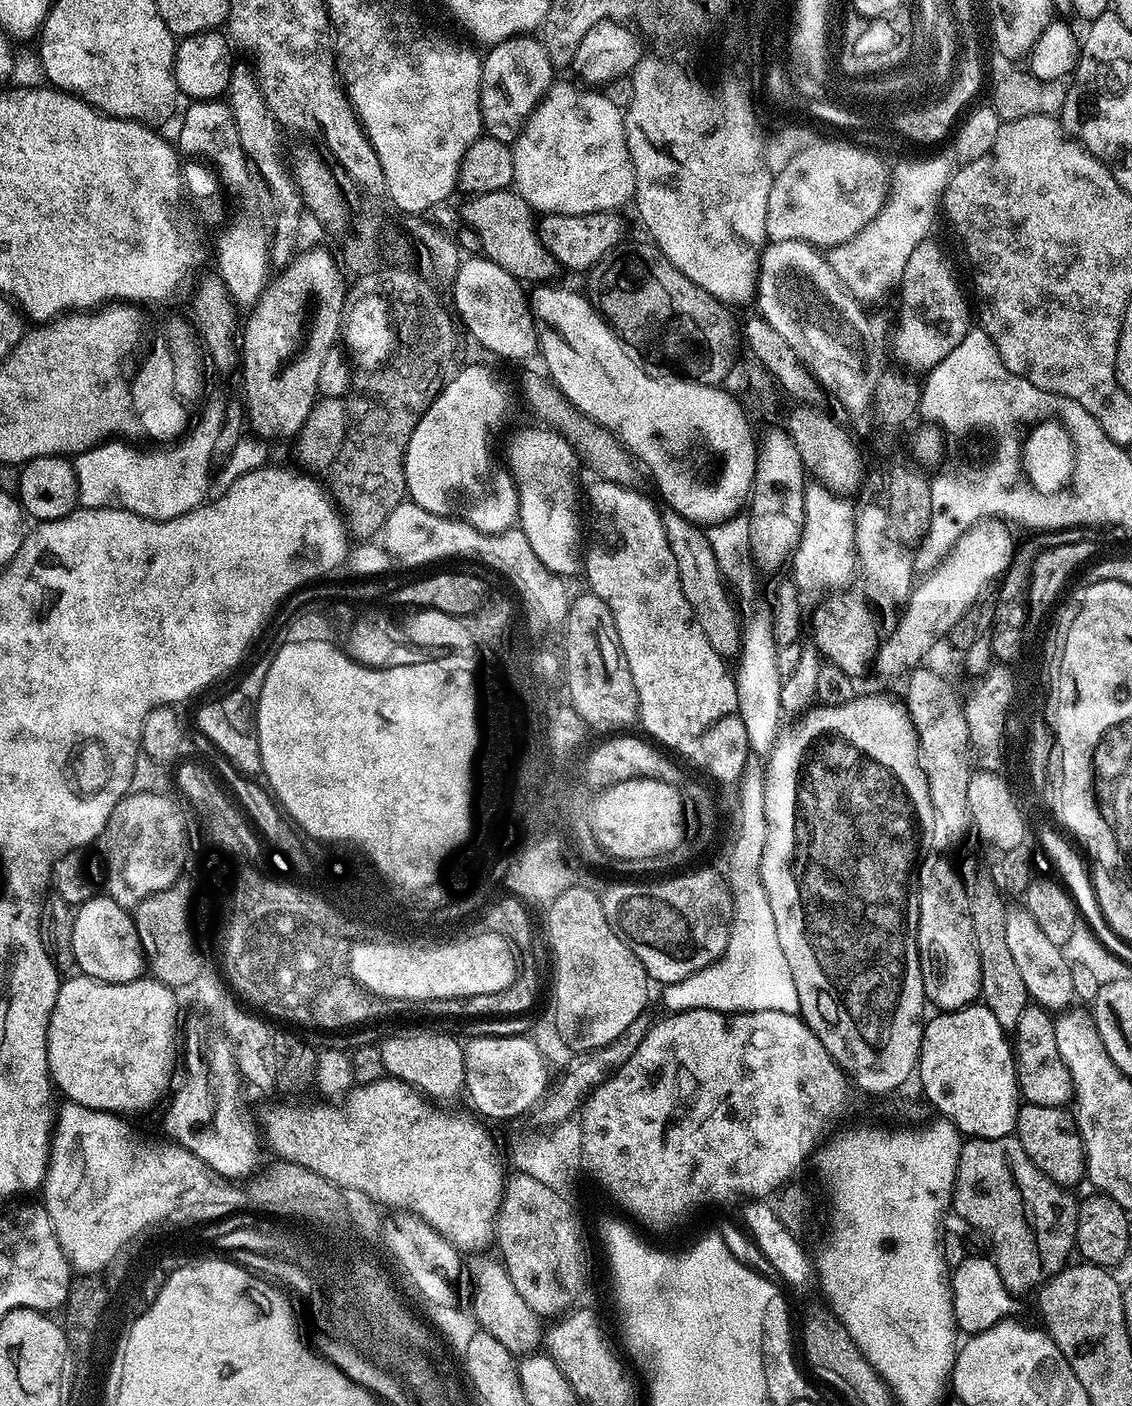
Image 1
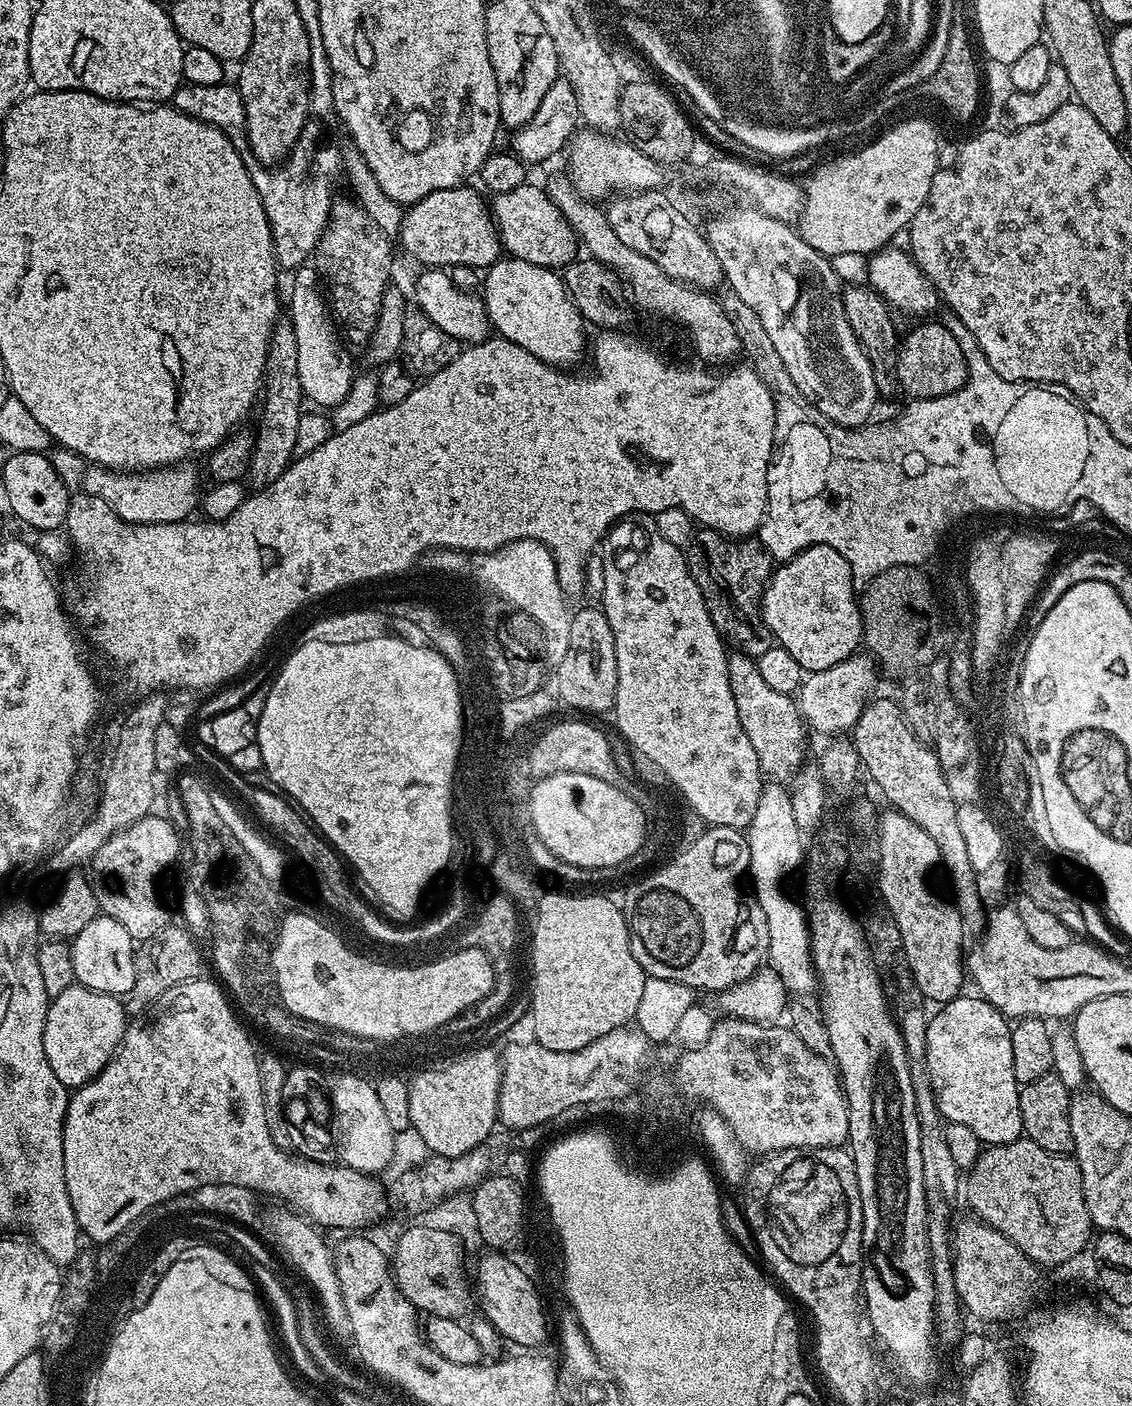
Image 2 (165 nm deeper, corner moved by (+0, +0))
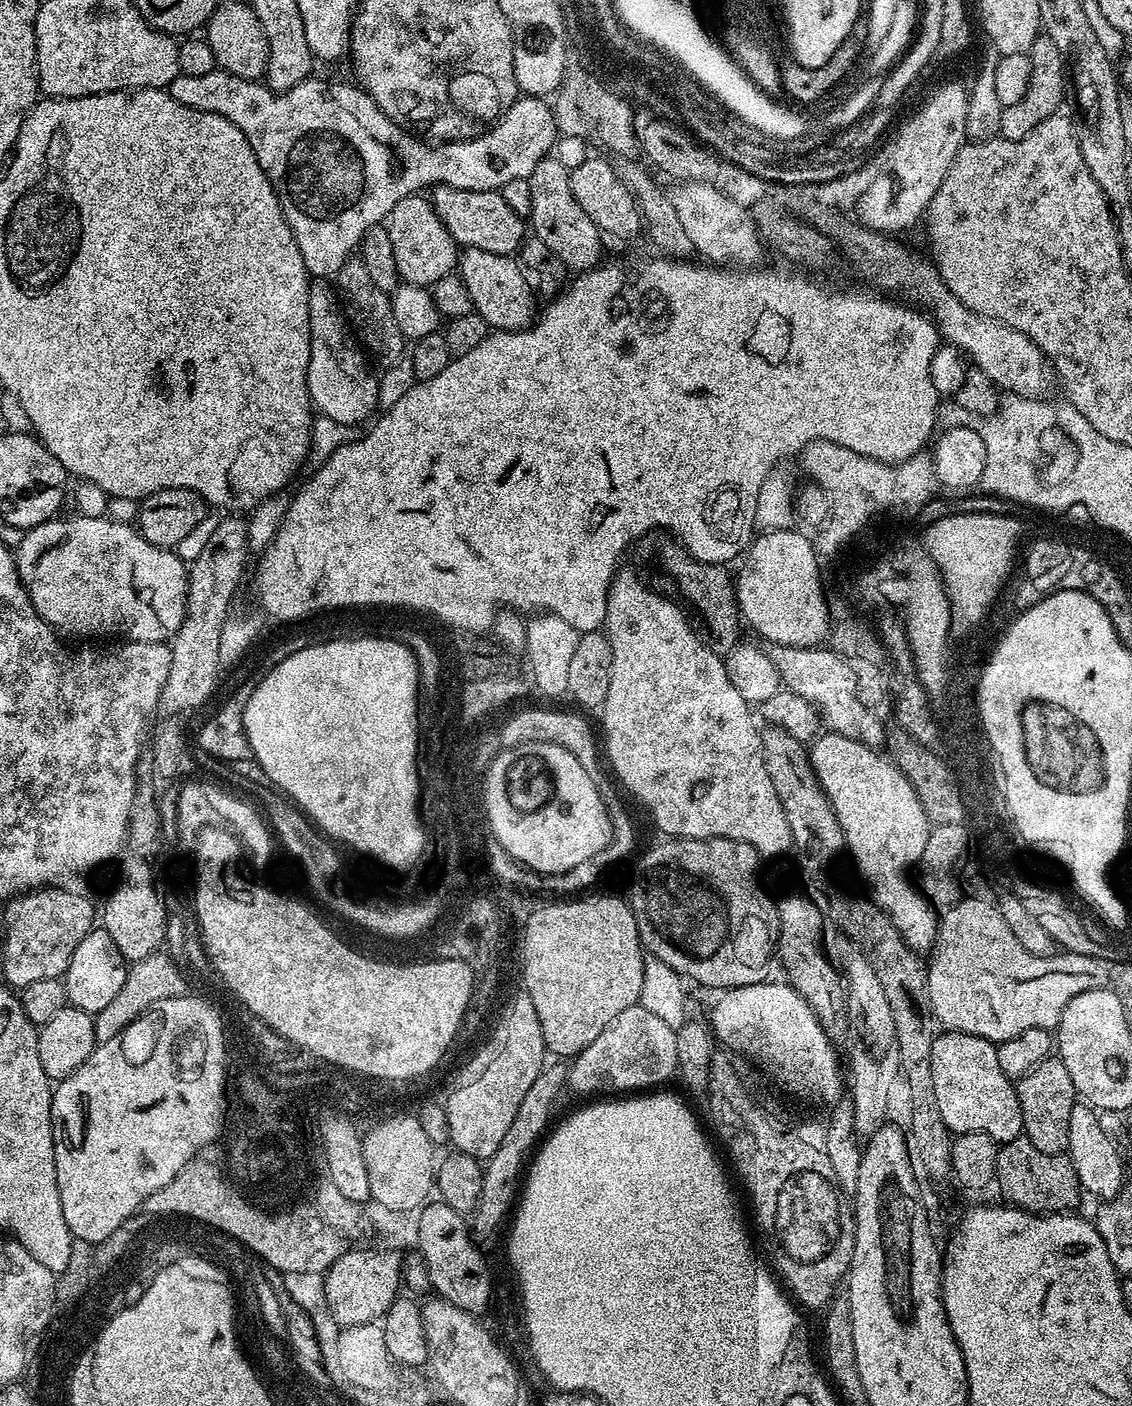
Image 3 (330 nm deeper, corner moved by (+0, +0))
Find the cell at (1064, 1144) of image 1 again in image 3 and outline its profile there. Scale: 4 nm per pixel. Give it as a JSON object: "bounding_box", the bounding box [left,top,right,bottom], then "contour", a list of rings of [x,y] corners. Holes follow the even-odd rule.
{"bounding_box":[1015,1058,1078,1156],"contour":[[[1049,1058],[1034,1066],[1021,1080],[1015,1081],[1018,1106],[1022,1110],[1023,1135],[1038,1150],[1059,1156],[1067,1153],[1070,1138],[1070,1110],[1078,1102],[1074,1082],[1070,1082],[1070,1070],[1059,1058]]]}

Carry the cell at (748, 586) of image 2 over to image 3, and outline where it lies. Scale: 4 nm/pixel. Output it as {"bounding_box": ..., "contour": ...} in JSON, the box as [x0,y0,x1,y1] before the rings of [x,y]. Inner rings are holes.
{"bounding_box":[643,534,742,654],"contour":[[[664,534],[649,535],[643,541],[645,558],[660,564],[661,570],[676,583],[677,590],[692,603],[691,611],[696,611],[708,623],[706,636],[712,647],[721,654],[733,652],[742,640],[742,617],[740,603],[736,601],[736,581],[733,573],[728,573],[729,569],[723,564],[704,564],[695,560],[682,550],[679,543],[668,544],[667,539],[669,537]]]}

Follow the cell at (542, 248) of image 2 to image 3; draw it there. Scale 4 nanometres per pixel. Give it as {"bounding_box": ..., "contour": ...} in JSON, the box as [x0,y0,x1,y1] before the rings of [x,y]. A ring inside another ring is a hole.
{"bounding_box":[430,184,526,256],"contour":[[[437,184],[431,189],[430,199],[433,210],[438,218],[442,218],[446,230],[450,230],[457,245],[464,248],[477,248],[490,254],[512,256],[526,239],[525,217],[514,214],[514,210],[506,206],[506,198],[502,198],[499,191],[467,192],[461,188]]]}

